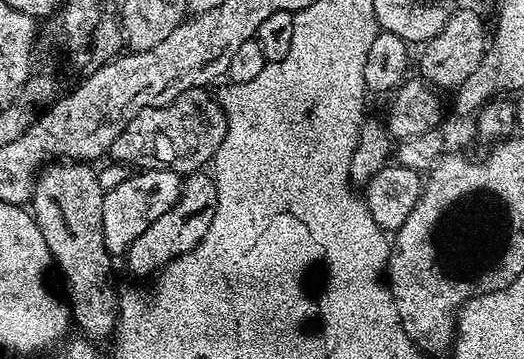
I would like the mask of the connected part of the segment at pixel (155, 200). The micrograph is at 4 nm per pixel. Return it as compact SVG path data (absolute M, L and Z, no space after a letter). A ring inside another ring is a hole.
M143 169L129 174L128 179L122 181L122 185L107 188L102 201L104 246L113 253L127 252L128 246L138 237L142 237L142 233L146 233L146 229L150 229L150 225L154 225L154 221L158 221L160 217L170 213L170 209L176 207L180 201L181 190L181 176L172 171L146 171Z

